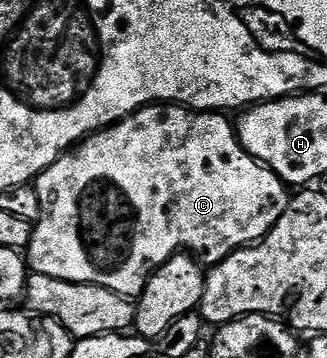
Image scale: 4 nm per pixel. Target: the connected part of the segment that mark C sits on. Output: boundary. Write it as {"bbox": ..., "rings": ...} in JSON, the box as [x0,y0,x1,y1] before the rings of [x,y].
{"bbox":[25,103,289,299],"rings":[[[160,103],[146,105],[136,113],[129,114],[124,121],[110,125],[107,129],[83,138],[73,149],[61,154],[44,173],[35,178],[33,184],[37,191],[37,199],[41,199],[41,211],[38,221],[34,222],[33,239],[27,244],[25,256],[31,273],[49,275],[53,279],[61,279],[69,283],[82,285],[100,285],[117,295],[128,299],[138,298],[149,279],[180,251],[194,255],[204,266],[214,267],[224,261],[230,253],[254,245],[263,240],[267,232],[281,219],[289,204],[289,189],[284,181],[268,167],[263,165],[249,151],[245,151],[235,132],[235,126],[226,121],[222,112],[204,113],[181,105]]]}

